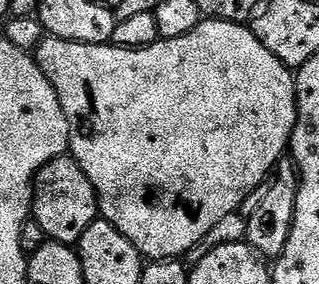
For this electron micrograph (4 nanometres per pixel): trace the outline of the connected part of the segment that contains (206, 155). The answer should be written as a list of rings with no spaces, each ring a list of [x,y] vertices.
[[[207,18],[189,34],[181,34],[181,38],[158,40],[147,48],[116,48],[112,43],[78,44],[44,35],[33,55],[45,78],[49,78],[53,90],[57,90],[57,98],[61,98],[61,110],[65,110],[65,118],[69,122],[69,154],[79,163],[81,170],[85,170],[85,178],[93,182],[102,219],[121,230],[121,234],[133,242],[140,256],[148,261],[186,257],[187,252],[193,250],[221,218],[238,213],[245,198],[262,184],[268,183],[276,164],[284,159],[288,151],[295,129],[295,77],[292,69],[261,46],[250,27]]]

